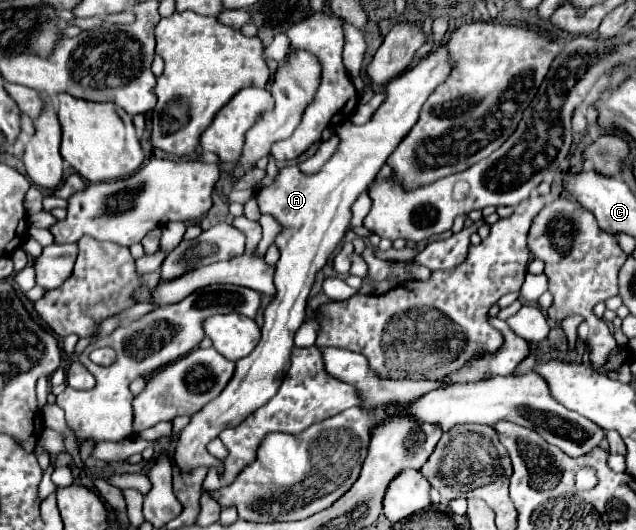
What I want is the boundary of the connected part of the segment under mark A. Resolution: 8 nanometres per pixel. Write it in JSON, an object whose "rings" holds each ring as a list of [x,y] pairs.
{"rings":[[[444,41],[438,49],[422,57],[414,69],[404,71],[386,85],[386,99],[368,123],[358,127],[346,121],[336,127],[340,145],[318,173],[302,173],[298,165],[282,167],[274,183],[256,191],[260,213],[272,215],[282,225],[282,231],[274,239],[276,247],[280,249],[280,259],[274,273],[276,295],[264,309],[262,339],[256,349],[236,363],[234,377],[226,389],[214,401],[204,405],[202,411],[198,411],[180,433],[174,449],[174,465],[180,473],[188,473],[196,467],[216,467],[220,461],[208,455],[206,445],[216,439],[222,429],[240,425],[250,413],[266,405],[276,395],[284,375],[290,369],[294,335],[306,319],[306,301],[314,285],[314,277],[328,263],[346,231],[350,229],[354,201],[370,187],[388,155],[418,121],[422,105],[430,93],[434,93],[434,89],[448,79],[452,69],[454,59],[448,53],[448,41]]]}

